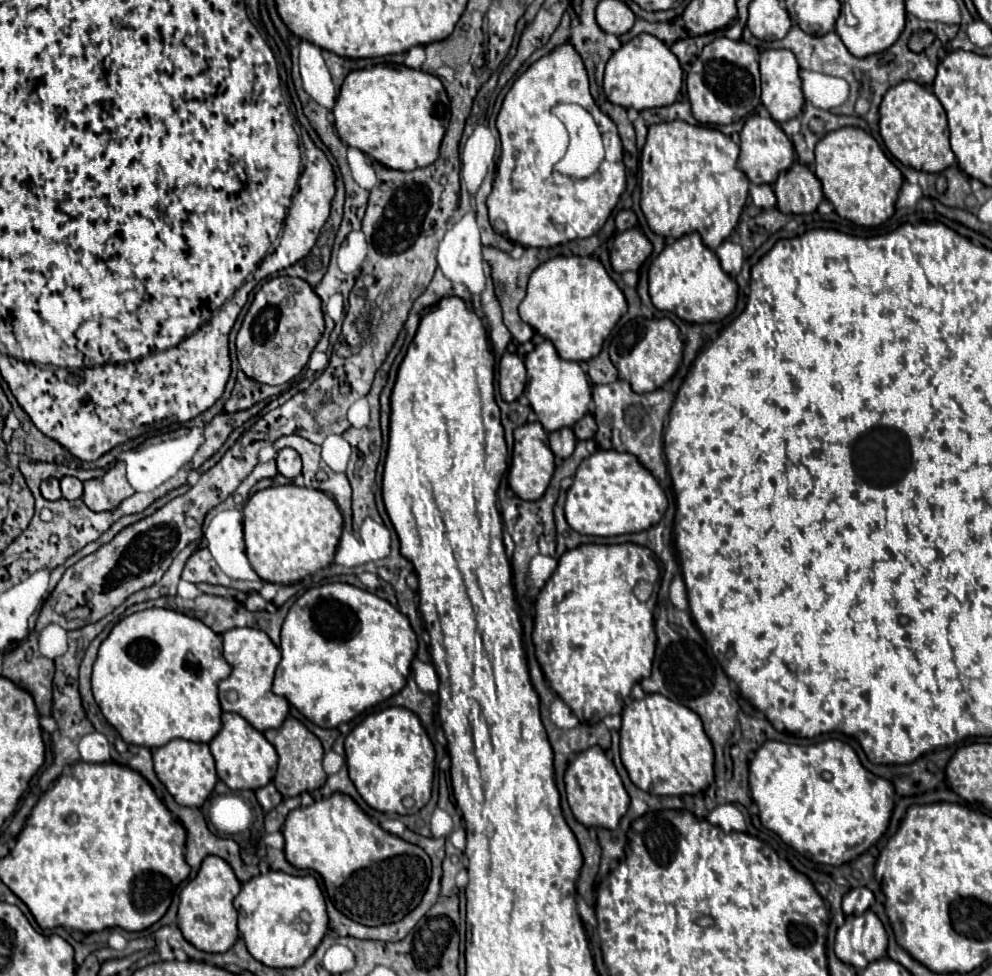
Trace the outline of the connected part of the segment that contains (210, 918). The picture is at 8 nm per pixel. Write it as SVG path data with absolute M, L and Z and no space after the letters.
M206 856L194 880L190 880L180 892L178 906L178 926L184 938L198 950L206 952L226 952L238 940L238 912L234 908L234 898L240 892L240 882L234 870L220 856Z

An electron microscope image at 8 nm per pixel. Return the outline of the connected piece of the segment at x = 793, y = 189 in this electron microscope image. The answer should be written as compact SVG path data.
M794 162L786 172L780 172L774 182L778 210L782 214L810 214L824 200L822 182L814 172L800 162Z

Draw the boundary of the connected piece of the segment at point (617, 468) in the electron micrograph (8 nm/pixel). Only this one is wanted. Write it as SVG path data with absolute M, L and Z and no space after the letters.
M596 450L594 454L584 458L582 464L578 466L574 482L566 496L564 512L568 524L580 534L618 536L618 534L648 530L650 526L658 524L666 512L666 506L668 502L662 486L658 484L658 480L648 468L642 468L642 464L638 464L638 458L634 454L618 452L618 450Z

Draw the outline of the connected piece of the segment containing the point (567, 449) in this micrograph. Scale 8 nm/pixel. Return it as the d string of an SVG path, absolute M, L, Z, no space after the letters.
M560 428L550 434L550 450L560 458L568 458L574 452L574 446L576 446L576 436L572 428Z

